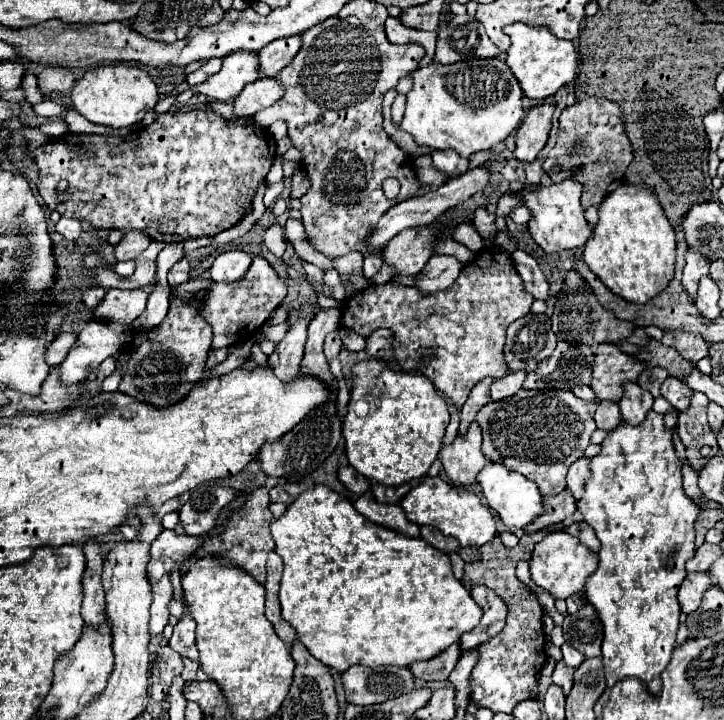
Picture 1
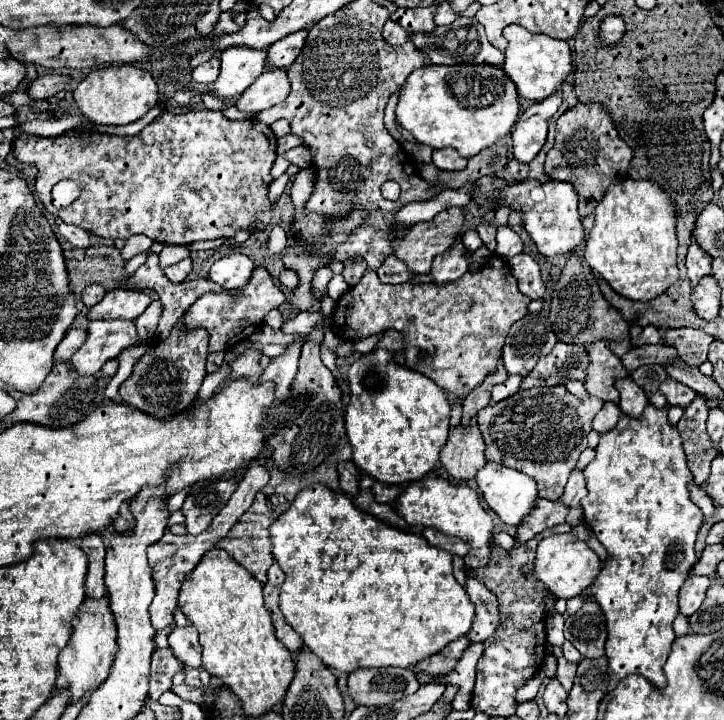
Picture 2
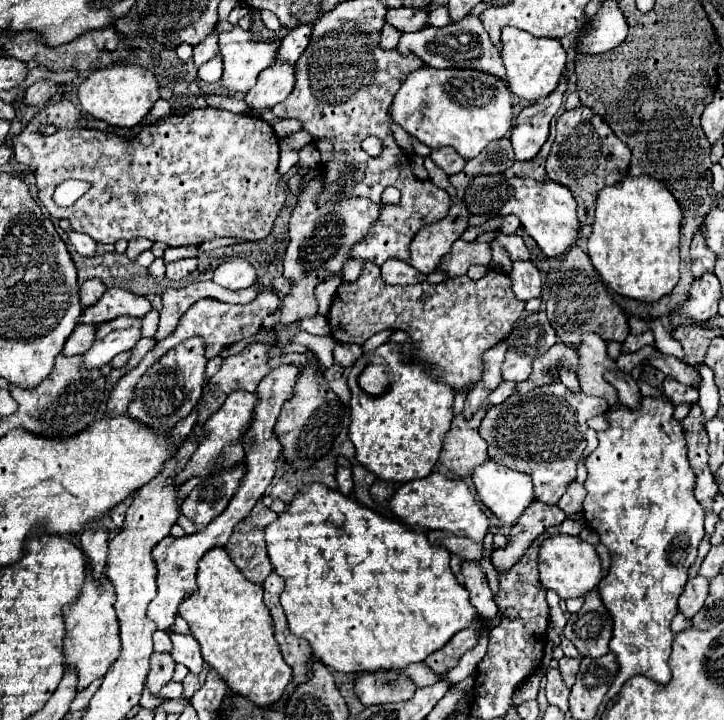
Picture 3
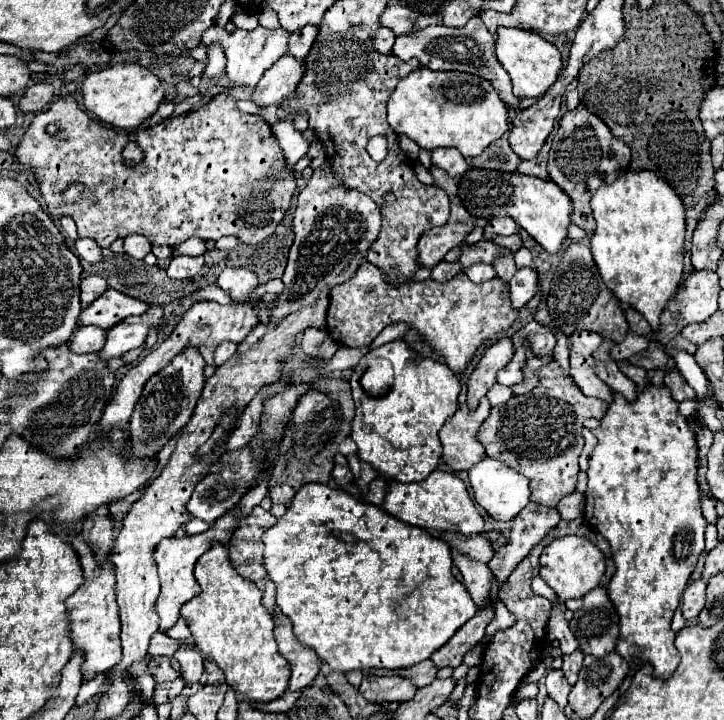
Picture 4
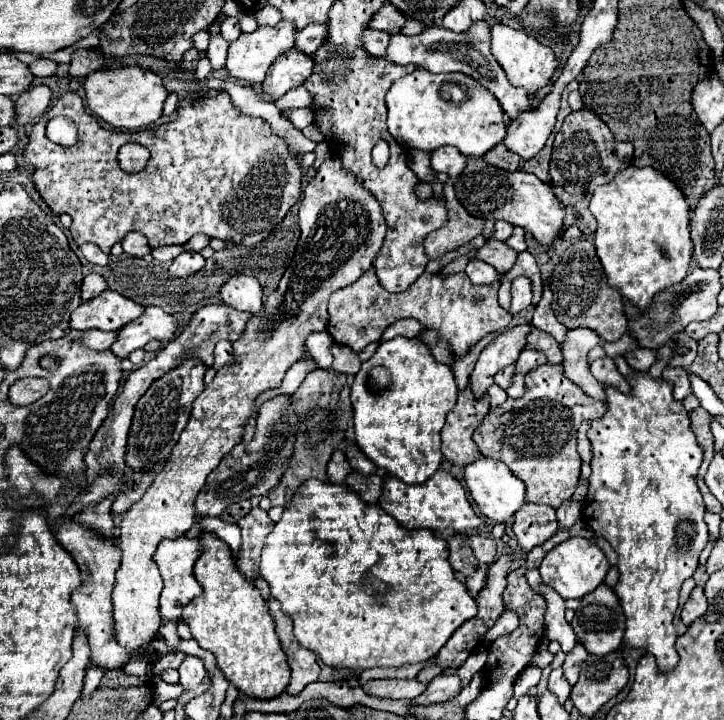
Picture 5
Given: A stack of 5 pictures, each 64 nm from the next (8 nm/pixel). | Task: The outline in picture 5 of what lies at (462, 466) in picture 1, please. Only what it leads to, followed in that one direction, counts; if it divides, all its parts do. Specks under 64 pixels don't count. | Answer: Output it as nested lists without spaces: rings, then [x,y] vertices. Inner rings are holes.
[[[464,390],[458,394],[456,408],[448,412],[446,424],[440,432],[442,454],[448,462],[456,466],[466,466],[480,456],[480,450],[476,448],[472,434],[488,414],[488,410],[490,410],[488,394],[484,394],[478,400],[472,396],[470,390]]]

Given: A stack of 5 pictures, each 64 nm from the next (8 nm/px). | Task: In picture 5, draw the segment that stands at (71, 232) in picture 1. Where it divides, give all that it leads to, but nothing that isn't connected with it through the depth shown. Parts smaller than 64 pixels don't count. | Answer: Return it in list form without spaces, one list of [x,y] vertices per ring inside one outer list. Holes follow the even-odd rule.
[[[80,244],[80,252],[84,254],[84,258],[96,266],[106,266],[108,264],[108,254],[104,254],[100,248],[96,248],[94,244]]]

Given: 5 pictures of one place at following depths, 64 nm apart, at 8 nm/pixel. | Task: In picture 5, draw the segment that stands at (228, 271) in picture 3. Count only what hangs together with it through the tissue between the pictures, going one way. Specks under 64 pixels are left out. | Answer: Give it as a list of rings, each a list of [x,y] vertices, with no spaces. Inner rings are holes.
[[[228,276],[220,288],[220,298],[224,304],[234,306],[236,310],[246,310],[252,314],[262,312],[262,288],[254,276]]]

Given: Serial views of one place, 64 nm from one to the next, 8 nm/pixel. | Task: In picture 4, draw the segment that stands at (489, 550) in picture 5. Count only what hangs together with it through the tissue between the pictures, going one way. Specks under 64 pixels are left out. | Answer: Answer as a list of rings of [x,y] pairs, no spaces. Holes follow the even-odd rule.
[[[468,536],[468,538],[446,538],[448,546],[460,554],[466,554],[478,562],[490,562],[494,550],[484,536]]]

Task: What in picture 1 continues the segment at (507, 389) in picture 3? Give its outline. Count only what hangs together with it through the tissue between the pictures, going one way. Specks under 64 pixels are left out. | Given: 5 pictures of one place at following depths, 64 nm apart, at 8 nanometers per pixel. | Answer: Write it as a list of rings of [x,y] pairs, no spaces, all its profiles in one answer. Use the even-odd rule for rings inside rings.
[[[516,370],[516,372],[508,372],[506,376],[494,380],[492,382],[492,400],[504,400],[508,396],[514,396],[522,388],[524,378],[526,378],[526,372]]]

